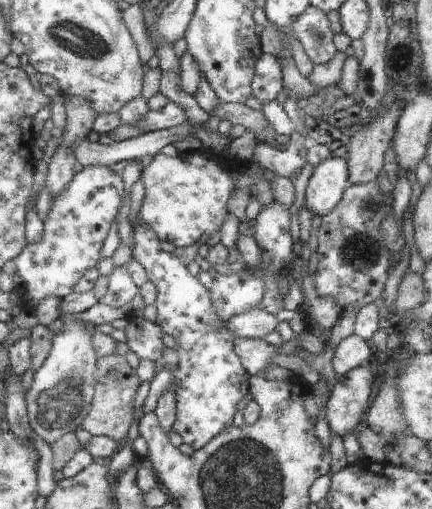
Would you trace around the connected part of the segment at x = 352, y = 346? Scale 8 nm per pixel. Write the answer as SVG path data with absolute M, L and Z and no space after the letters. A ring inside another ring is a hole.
M358 334L344 339L337 347L334 357L334 366L338 372L338 378L346 378L356 368L373 364L373 352L375 348Z

